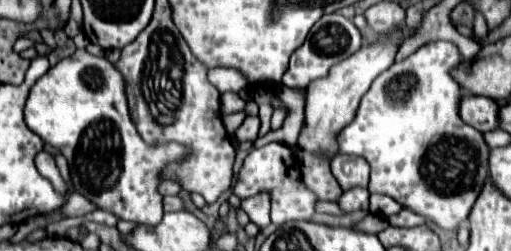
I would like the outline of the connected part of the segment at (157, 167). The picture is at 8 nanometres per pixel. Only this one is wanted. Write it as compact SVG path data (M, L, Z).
M77 48L73 56L63 58L35 82L25 104L25 122L31 132L35 132L43 142L51 144L67 158L75 192L93 202L99 210L111 212L119 220L135 224L157 224L163 218L163 196L159 194L163 170L171 162L185 160L191 152L187 146L177 142L155 146L143 142L129 118L121 74L107 58L93 56L85 48Z

